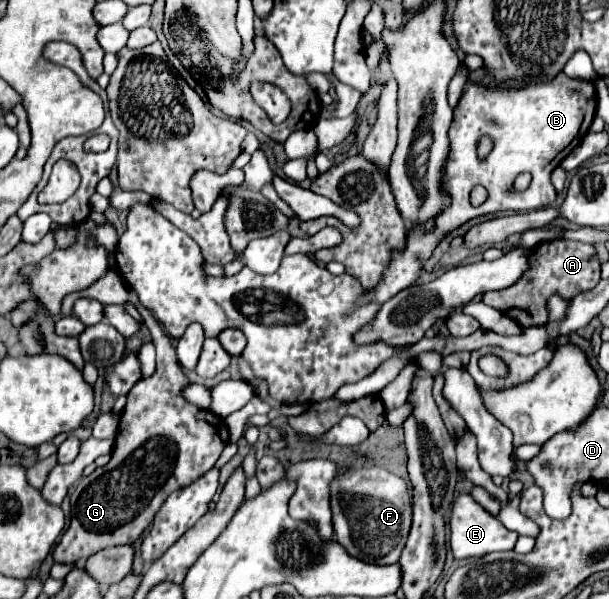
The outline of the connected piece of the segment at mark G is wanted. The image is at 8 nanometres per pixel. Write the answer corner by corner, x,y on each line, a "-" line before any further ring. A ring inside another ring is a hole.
107,271
91,287
77,293
77,297
97,299
103,305
133,303
137,307
137,311
143,315
145,325
153,337
155,347
157,347
157,369
151,377
143,379
139,385
135,385
129,391
127,405
121,413
119,433
115,439
115,449
113,449
111,461
105,467
97,467
89,477
83,477
71,495
71,525
63,533
61,541
57,543
57,547
53,551
55,563
65,563
65,565
75,563
75,561
85,561
93,553
97,553
105,547
111,547
111,545
135,543
143,535
143,531
151,525
155,513
161,509
165,499
173,491
179,491
179,489
191,485
195,479
199,479
203,473
207,473
215,465
215,461
219,459
225,443
229,441
229,429
223,421
219,421
219,417
215,413
199,409
183,397
183,389
187,387
189,379
181,371
181,365
179,365
177,355
175,355
175,347
171,345
171,337
167,333
163,333
163,327
139,303
137,293
115,271

